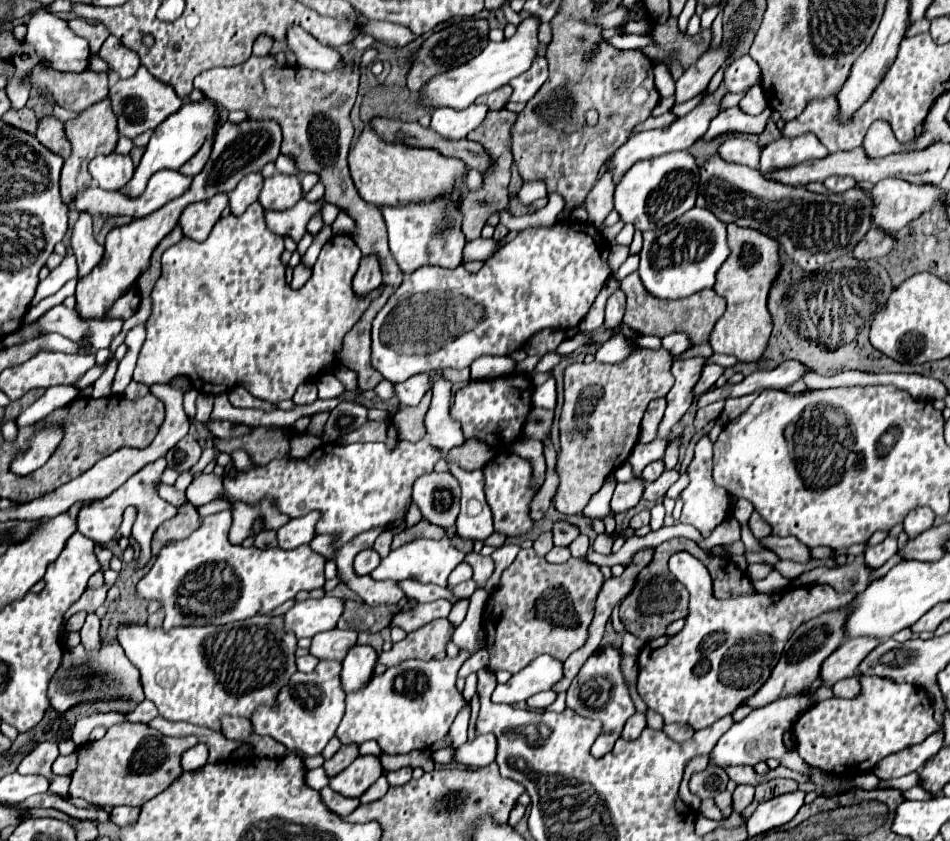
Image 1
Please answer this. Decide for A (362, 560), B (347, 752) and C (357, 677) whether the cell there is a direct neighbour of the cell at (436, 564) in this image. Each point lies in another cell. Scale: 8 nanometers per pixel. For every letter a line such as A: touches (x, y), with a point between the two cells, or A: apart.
A: touches (376, 567)
B: apart
C: apart

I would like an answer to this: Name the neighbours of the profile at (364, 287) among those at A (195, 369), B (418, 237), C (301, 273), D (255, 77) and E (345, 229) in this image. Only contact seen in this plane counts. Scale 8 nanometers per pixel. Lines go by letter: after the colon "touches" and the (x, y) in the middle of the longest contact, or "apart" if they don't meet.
A: touches (352, 281)
B: apart
C: apart
D: touches (379, 267)
E: apart

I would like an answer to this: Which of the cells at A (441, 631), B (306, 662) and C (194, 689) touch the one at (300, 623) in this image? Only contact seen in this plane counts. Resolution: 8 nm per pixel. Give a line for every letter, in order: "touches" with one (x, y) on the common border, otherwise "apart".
A: apart
B: apart
C: touches (287, 631)

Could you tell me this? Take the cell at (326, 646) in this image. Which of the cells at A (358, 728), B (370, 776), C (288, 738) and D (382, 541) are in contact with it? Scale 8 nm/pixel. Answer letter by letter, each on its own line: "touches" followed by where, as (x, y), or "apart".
A: apart
B: apart
C: touches (330, 659)
D: apart

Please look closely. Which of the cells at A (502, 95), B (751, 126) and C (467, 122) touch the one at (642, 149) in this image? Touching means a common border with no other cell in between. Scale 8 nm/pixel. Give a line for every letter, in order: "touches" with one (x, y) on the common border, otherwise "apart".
A: apart
B: touches (709, 124)
C: apart

